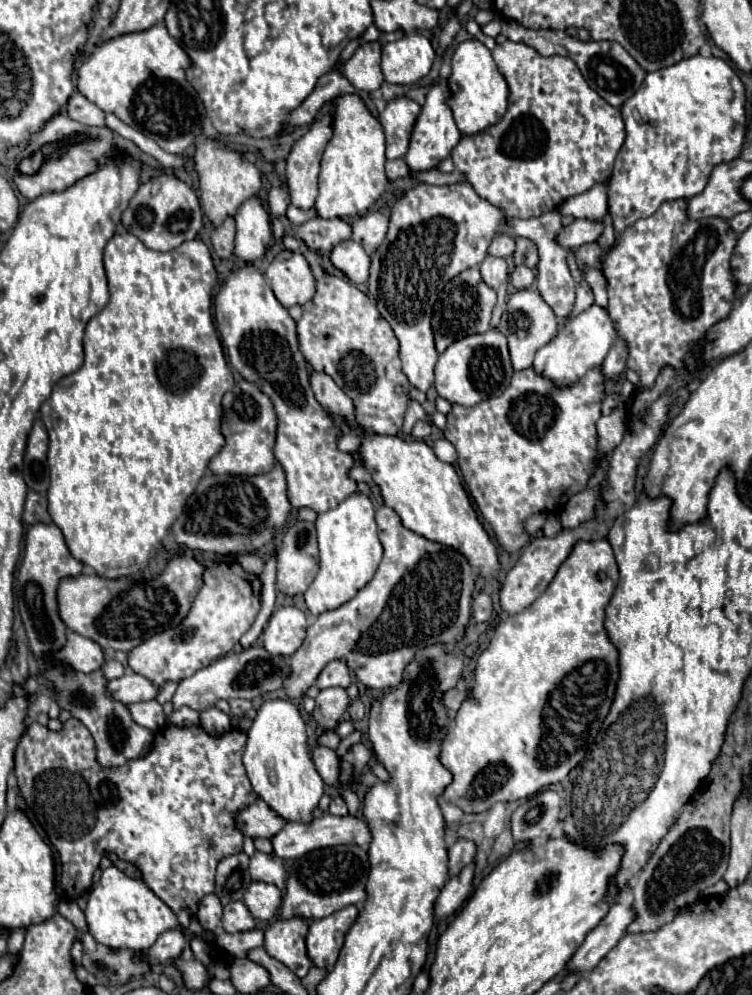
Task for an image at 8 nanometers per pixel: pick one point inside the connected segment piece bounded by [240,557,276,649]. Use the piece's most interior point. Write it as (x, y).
(268, 579)

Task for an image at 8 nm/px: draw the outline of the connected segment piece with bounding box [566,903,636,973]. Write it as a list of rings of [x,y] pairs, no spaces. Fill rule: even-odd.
[[[614,903],[608,911],[608,915],[600,921],[596,929],[592,929],[586,937],[586,941],[580,945],[580,949],[574,953],[570,963],[566,965],[568,971],[592,971],[598,961],[618,945],[618,941],[624,937],[628,925],[636,919],[636,913],[630,905]]]

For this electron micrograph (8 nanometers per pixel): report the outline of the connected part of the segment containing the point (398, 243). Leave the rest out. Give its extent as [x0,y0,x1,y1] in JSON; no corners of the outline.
[368,183,504,391]

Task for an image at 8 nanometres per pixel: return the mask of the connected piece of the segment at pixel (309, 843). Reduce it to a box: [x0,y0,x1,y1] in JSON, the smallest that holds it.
[272,813,372,859]

